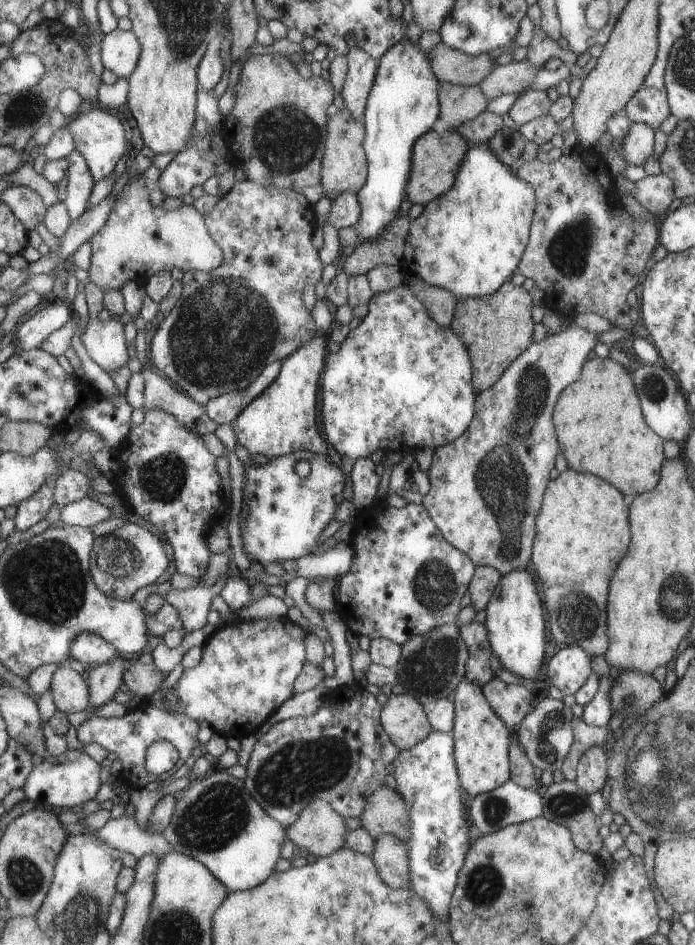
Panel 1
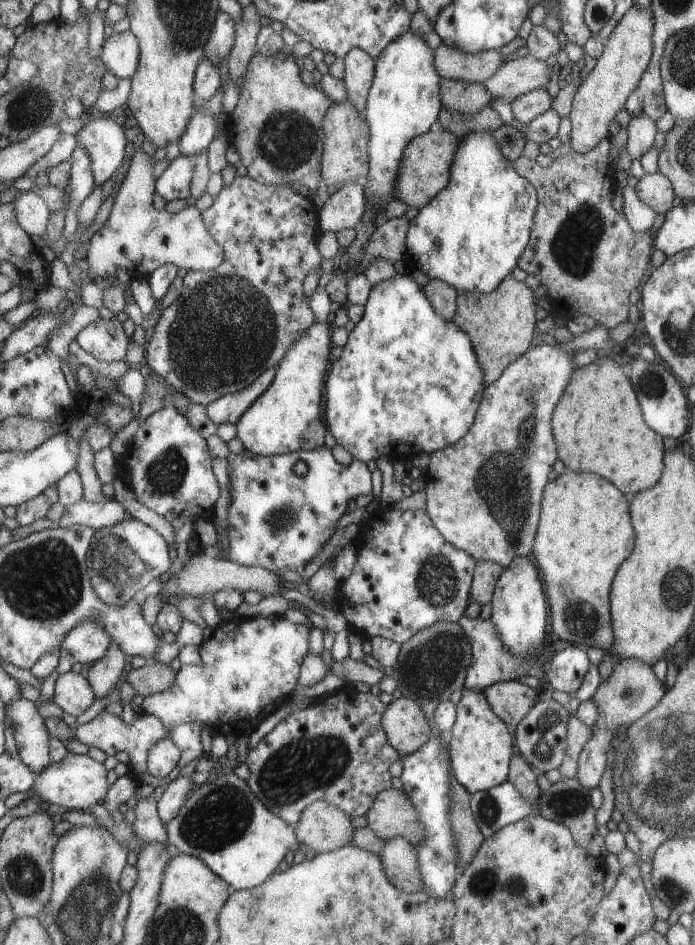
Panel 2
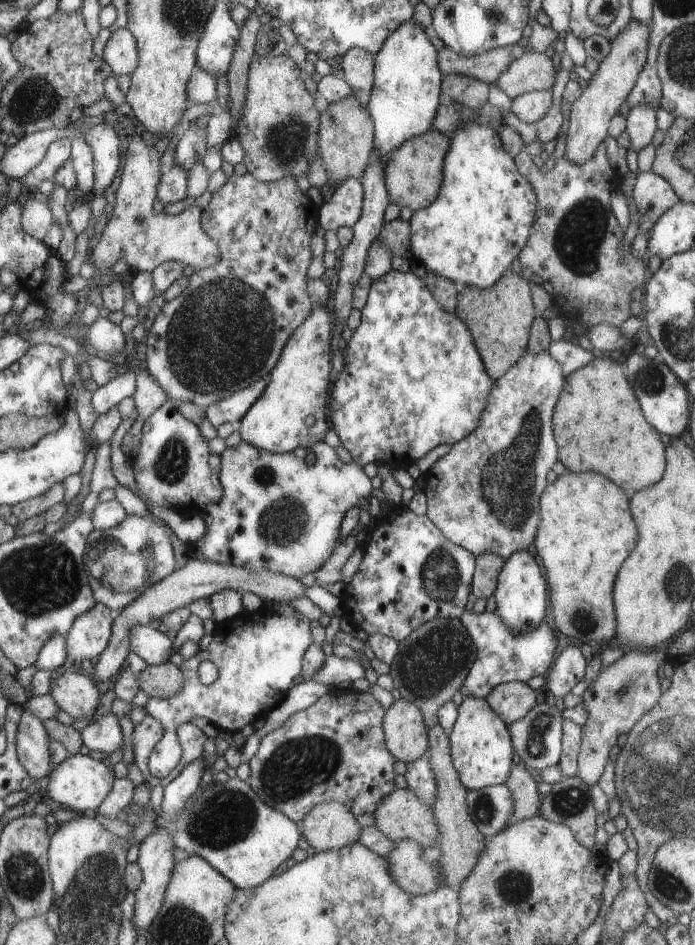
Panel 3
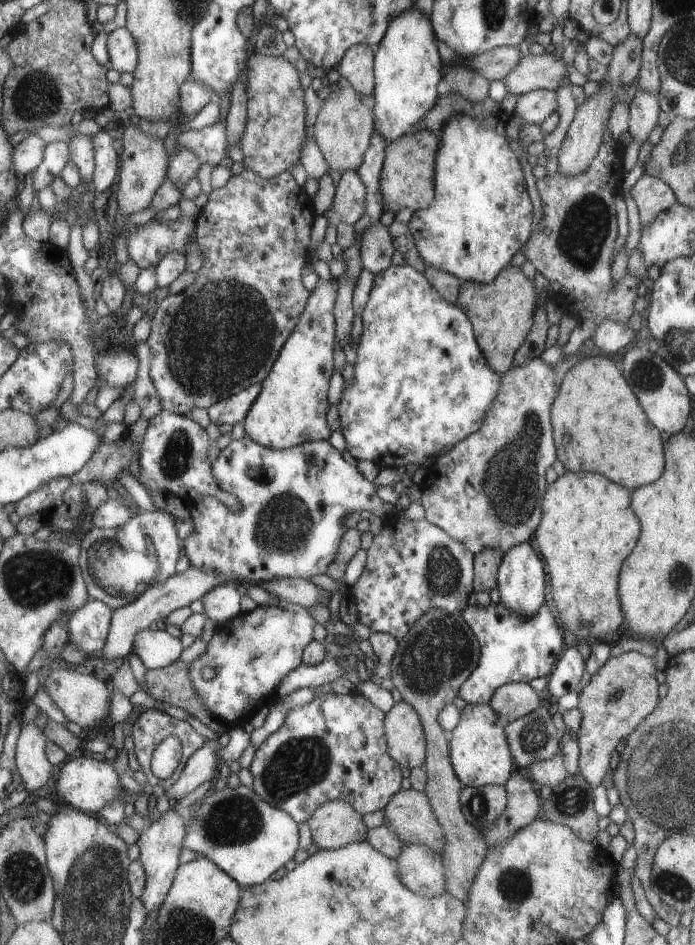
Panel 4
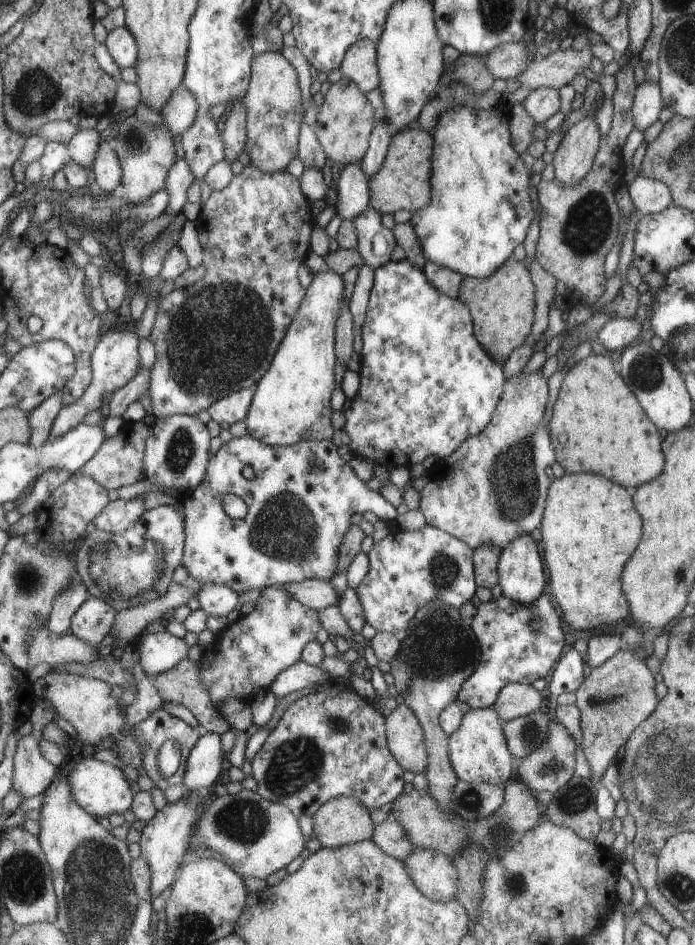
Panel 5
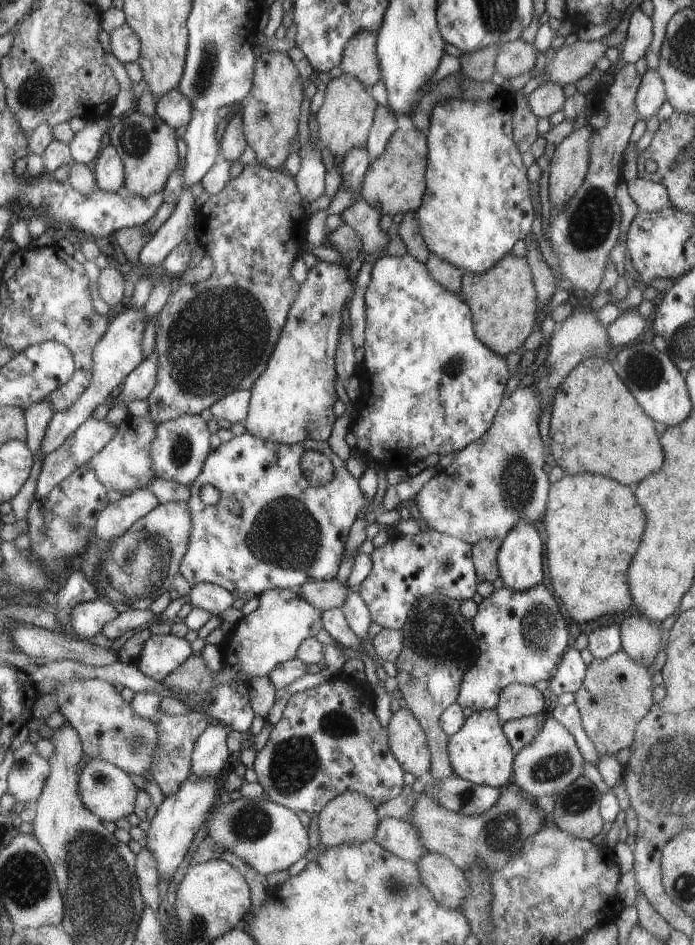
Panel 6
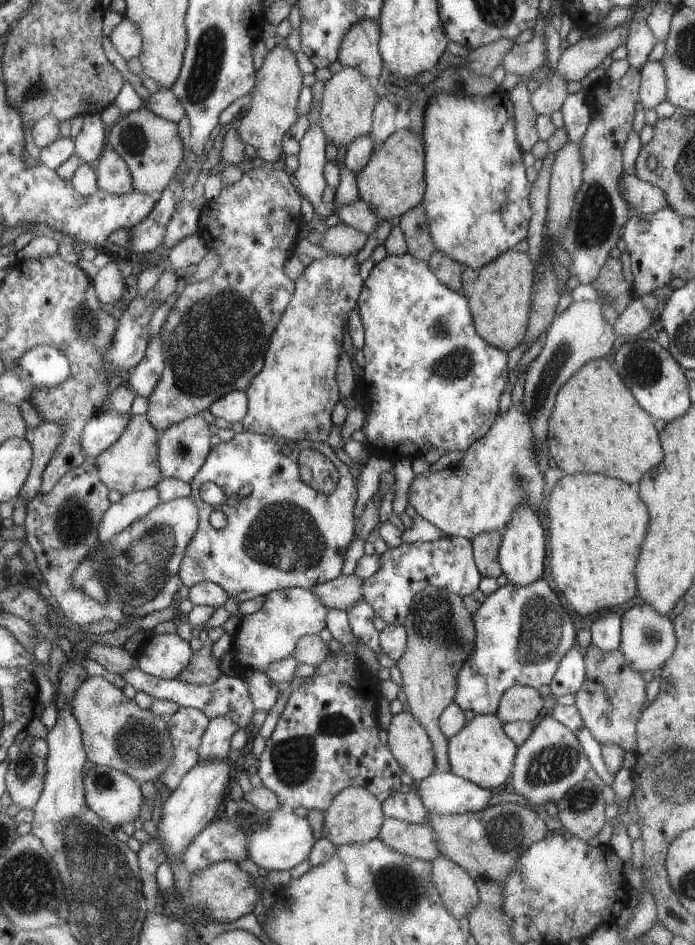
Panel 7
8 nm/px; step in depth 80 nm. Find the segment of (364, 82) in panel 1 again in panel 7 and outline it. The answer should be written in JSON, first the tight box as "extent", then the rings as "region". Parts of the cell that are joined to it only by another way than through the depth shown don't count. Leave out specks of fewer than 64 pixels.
{"extent":[336,20,384,79],"region":[[[359,20],[344,34],[336,60],[344,66],[355,67],[367,78],[377,79],[384,59],[379,51],[379,23]]]}

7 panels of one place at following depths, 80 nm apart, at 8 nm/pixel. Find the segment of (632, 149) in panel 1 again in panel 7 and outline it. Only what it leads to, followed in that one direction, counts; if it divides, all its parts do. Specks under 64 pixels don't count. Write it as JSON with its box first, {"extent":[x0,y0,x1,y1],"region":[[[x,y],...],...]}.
{"extent":[640,61,666,110],"region":[[[647,61],[640,69],[640,103],[643,110],[653,109],[666,100],[663,65],[659,61]]]}

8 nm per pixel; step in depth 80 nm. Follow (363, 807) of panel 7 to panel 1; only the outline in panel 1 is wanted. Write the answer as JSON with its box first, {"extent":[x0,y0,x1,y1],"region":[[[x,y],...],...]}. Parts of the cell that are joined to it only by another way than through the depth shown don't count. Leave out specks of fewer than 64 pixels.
{"extent":[286,800,346,857],"region":[[[315,800],[307,805],[295,822],[286,827],[288,830],[288,839],[293,845],[307,850],[308,853],[315,854],[315,856],[322,857],[331,854],[334,850],[340,849],[344,846],[344,836],[346,824],[344,818],[337,814],[337,811],[329,806],[328,802],[322,800]]]}

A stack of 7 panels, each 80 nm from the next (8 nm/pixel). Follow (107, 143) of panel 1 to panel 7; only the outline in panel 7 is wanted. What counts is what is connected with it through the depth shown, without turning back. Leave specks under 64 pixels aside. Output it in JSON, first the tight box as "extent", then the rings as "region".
{"extent":[97,147,135,195],"region":[[[113,147],[104,150],[98,160],[97,172],[100,188],[108,193],[126,195],[135,190],[128,162]]]}

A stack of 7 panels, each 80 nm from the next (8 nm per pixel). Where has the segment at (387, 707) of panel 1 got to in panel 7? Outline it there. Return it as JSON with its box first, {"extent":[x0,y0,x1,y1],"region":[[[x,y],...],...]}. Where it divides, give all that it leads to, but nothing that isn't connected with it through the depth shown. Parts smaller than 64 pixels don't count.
{"extent":[387,712,435,780],"region":[[[408,712],[393,715],[387,732],[387,745],[405,774],[423,780],[435,766],[435,754],[427,731]]]}

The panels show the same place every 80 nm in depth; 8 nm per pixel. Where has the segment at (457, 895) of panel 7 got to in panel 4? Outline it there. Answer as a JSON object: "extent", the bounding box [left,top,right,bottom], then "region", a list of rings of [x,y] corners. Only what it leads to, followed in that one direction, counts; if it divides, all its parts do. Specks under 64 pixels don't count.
{"extent":[395,844,447,898],"region":[[[403,844],[402,852],[395,860],[398,864],[398,874],[401,874],[401,882],[410,891],[431,898],[447,890],[445,862],[442,862],[440,851],[431,850],[425,845]]]}

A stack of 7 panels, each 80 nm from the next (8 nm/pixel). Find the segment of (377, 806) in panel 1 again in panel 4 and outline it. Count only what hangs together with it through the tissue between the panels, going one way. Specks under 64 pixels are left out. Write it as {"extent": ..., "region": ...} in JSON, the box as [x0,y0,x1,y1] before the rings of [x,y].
{"extent":[383,789,446,851],"region":[[[401,789],[383,808],[384,822],[405,845],[425,845],[434,851],[446,848],[444,831],[441,830],[424,791]]]}

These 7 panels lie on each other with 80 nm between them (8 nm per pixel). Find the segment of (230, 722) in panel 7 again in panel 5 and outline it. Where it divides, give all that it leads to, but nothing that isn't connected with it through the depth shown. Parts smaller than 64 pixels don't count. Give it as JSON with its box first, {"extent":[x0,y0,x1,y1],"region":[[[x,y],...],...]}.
{"extent":[184,732,227,793],"region":[[[205,732],[188,758],[184,778],[187,792],[191,793],[199,788],[206,791],[219,783],[225,758],[227,754],[223,752],[220,734]]]}

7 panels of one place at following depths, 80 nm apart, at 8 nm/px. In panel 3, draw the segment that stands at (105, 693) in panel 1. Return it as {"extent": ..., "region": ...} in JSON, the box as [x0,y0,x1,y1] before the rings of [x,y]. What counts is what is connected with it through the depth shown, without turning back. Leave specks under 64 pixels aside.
{"extent":[93,556,304,688],"region":[[[189,556],[187,564],[182,569],[177,569],[167,578],[155,583],[149,590],[145,591],[138,599],[127,605],[114,620],[112,635],[109,646],[99,657],[97,664],[93,668],[95,680],[104,688],[109,678],[119,676],[123,670],[123,664],[127,662],[127,656],[132,651],[131,633],[132,628],[139,625],[149,625],[151,620],[161,622],[162,616],[175,609],[191,604],[193,600],[199,598],[209,598],[212,594],[223,589],[235,589],[242,593],[255,593],[261,596],[263,602],[287,603],[303,597],[304,591],[301,581],[295,577],[272,573],[267,571],[255,572],[235,565],[216,563],[205,559],[195,559]]]}

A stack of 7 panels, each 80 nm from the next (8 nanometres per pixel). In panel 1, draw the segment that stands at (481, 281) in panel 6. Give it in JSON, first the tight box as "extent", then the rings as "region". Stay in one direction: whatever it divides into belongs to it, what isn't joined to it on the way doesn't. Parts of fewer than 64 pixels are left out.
{"extent":[449,280,533,394],"region":[[[509,280],[487,296],[456,299],[455,316],[449,327],[467,346],[472,365],[472,386],[477,394],[499,380],[501,373],[531,344],[533,306],[521,285]]]}

